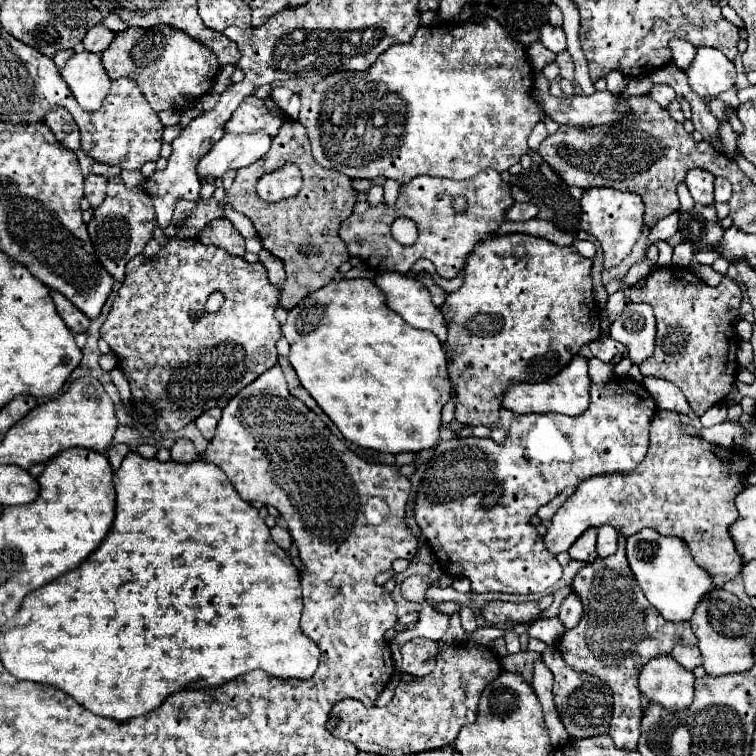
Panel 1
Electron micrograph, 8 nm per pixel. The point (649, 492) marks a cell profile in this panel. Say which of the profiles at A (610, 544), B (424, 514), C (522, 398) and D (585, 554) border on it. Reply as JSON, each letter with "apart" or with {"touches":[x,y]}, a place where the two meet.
{"A":{"touches":[611,526]},"B":{"touches":[635,465]},"C":"apart","D":{"touches":[579,537]}}

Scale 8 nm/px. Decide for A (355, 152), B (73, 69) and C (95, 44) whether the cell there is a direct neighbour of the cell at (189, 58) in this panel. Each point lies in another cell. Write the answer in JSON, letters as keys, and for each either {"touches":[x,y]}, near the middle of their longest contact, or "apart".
{"A":"apart","B":{"touches":[105,68]},"C":{"touches":[110,44]}}

